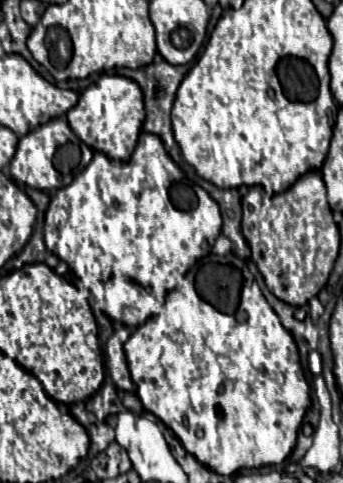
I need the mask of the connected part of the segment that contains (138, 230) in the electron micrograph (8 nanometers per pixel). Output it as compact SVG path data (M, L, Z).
M147 131L141 133L141 139L137 141L137 147L135 147L135 151L133 151L133 155L131 155L129 161L112 159L100 151L95 151L94 154L91 162L73 179L71 185L61 187L61 189L57 189L57 191L53 193L51 203L49 203L45 214L45 245L49 247L49 251L53 251L53 255L57 255L61 261L65 261L65 263L69 265L69 269L71 269L71 271L81 279L81 283L93 293L93 297L97 299L99 307L103 309L103 313L105 313L107 317L111 317L113 321L119 321L119 323L129 325L131 329L135 329L135 327L139 327L145 319L149 319L151 315L155 315L155 313L161 309L161 295L167 293L167 283L165 283L165 281L175 281L173 273L181 273L181 275L183 275L197 259L205 257L205 255L211 251L217 235L221 233L221 211L219 211L217 203L211 199L211 195L209 195L205 189L201 189L199 185L191 183L191 181L185 177L185 173L177 167L177 163L175 163L175 161L169 157L169 153L165 151L161 139L159 139L157 135L153 135L153 133L147 133Z

